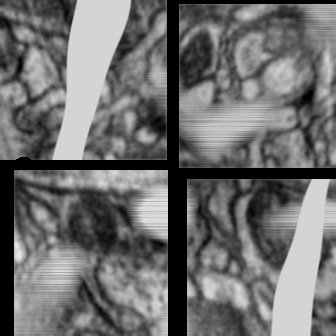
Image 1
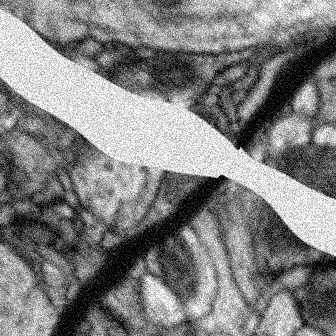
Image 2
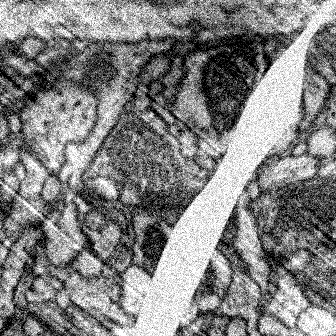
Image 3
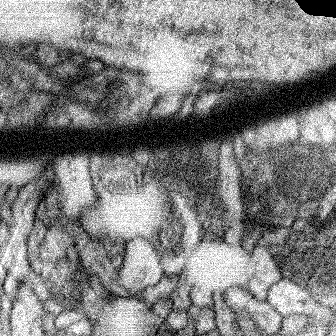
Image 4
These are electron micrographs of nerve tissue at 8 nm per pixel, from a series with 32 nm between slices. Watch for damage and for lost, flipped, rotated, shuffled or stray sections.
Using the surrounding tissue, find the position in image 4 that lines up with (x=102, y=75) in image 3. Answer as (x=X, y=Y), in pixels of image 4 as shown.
(x=115, y=105)

